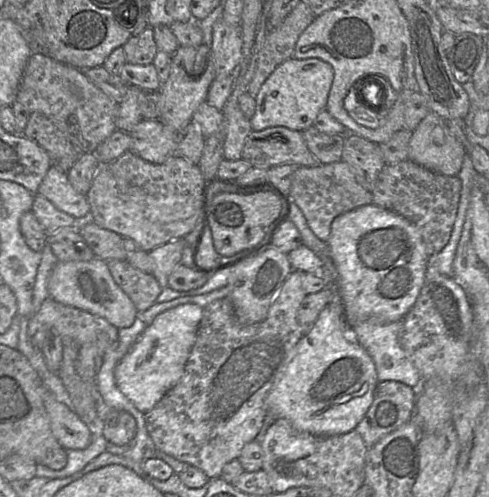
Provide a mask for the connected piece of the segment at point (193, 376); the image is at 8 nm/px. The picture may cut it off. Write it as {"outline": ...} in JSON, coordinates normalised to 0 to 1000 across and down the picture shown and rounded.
{"outline":[[[597,543],[534,648],[493,652],[464,598],[438,604],[415,620],[401,686],[372,761],[311,825],[297,831],[303,871],[323,905],[413,946],[427,964],[438,964],[450,958],[462,932],[489,920],[501,893],[521,883],[548,833],[544,799],[566,755],[597,722],[603,696],[618,678],[607,648],[609,620],[626,596],[618,577],[618,547]]]}

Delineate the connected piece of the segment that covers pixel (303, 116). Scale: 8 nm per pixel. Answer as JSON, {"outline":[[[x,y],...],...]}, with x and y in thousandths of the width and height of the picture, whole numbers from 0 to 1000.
{"outline":[[[591,117],[573,129],[544,159],[526,193],[524,221],[511,247],[517,264],[577,254],[616,264],[636,256],[650,229],[667,219],[683,159],[681,135],[652,119]]]}

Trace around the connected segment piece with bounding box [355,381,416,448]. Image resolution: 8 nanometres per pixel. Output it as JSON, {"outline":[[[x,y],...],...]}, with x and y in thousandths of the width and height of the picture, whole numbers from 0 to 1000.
{"outline":[[[812,767],[773,769],[765,803],[726,865],[751,901],[836,847],[849,825],[851,785]]]}

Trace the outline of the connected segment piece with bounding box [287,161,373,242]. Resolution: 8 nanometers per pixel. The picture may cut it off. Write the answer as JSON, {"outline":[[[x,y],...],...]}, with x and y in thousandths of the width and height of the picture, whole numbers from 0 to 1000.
{"outline":[[[701,324],[609,336],[587,392],[618,425],[636,465],[663,487],[673,479],[683,439],[763,406],[761,388],[732,368],[718,334]]]}

